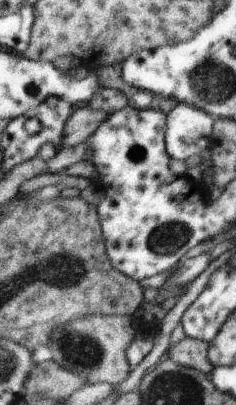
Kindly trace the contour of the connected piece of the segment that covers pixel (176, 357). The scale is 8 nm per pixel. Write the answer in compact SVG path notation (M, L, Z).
M185 336L172 345L168 356L178 364L212 374L214 365L209 361L209 344L206 341Z

